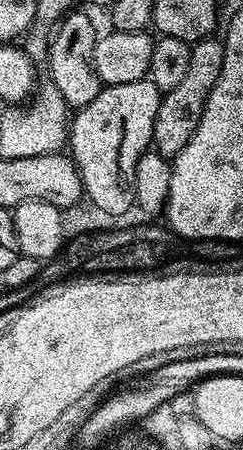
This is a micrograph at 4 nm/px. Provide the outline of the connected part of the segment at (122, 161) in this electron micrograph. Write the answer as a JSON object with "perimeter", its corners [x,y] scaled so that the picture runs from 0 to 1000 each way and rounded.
{"perimeter":[[[605,176],[436,189],[374,229],[296,253],[280,338],[333,391],[333,418],[358,447],[366,438],[370,451],[449,482],[498,482],[551,462],[556,371],[617,329],[667,213],[638,184]]]}

